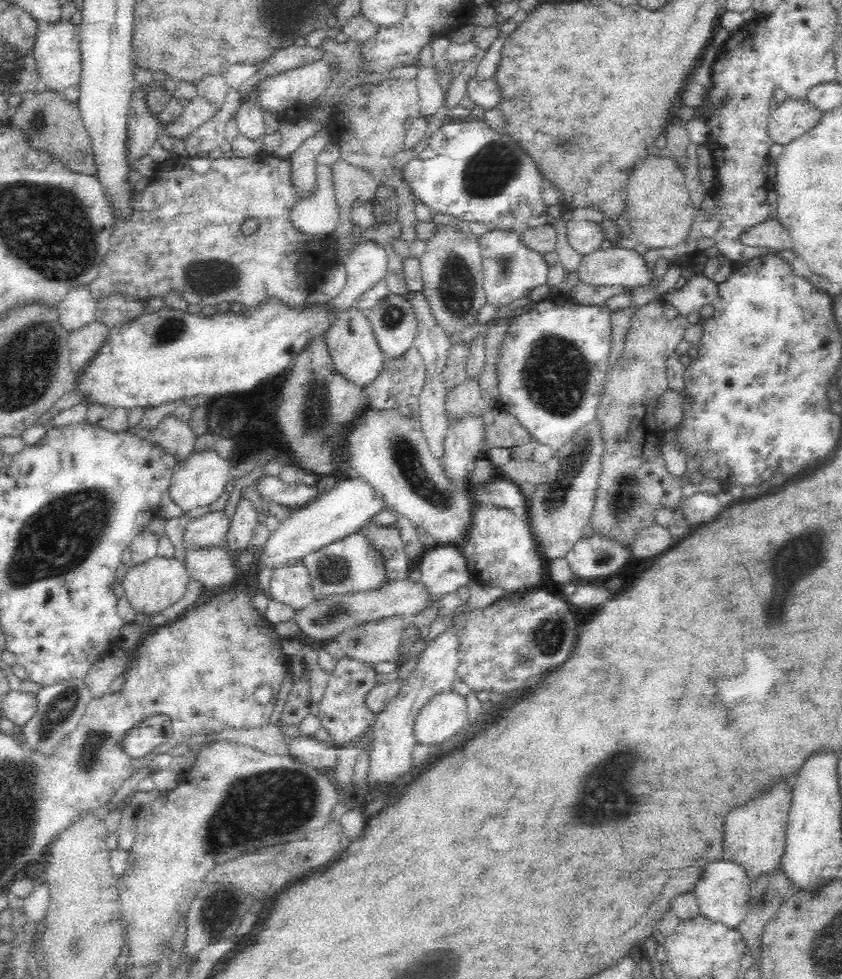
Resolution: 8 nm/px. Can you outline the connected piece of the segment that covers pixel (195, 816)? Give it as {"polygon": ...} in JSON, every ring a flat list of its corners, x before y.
{"polygon":[[211,740,201,747,192,746,192,752,195,754,195,762,194,766,190,766,190,774,192,774,190,780,180,782,176,788,168,792,158,793,158,798,135,810,136,835,131,848,127,851,127,864,117,888,119,890,120,912,125,920,125,926,127,926,127,942,130,948,129,960,148,960,149,957,156,956,156,951,153,949,161,941,171,940,179,917,182,914,186,916,192,898,196,896,196,892,203,885,202,878,217,861,229,860,229,857,238,856,240,852,246,852,248,848,260,848,260,846,268,846,268,844,302,839,310,830,325,826,325,823,333,815,334,808,340,803,338,800,340,790,338,790,339,785,334,770,318,768,317,766,300,762,288,754,268,754,258,748,230,740]]}

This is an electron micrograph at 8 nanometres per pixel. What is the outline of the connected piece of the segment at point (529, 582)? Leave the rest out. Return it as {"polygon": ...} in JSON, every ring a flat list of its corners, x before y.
{"polygon":[[478,502,474,521,471,538,460,548,467,560,467,571,471,580,501,588,507,593,520,593,541,586,550,578,550,558,543,554,528,518,518,516,509,508]]}

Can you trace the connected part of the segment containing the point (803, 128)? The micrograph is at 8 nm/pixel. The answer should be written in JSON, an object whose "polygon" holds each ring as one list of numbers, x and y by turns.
{"polygon":[[788,98,771,111,767,133,776,144,788,144,819,124,824,113,808,100]]}

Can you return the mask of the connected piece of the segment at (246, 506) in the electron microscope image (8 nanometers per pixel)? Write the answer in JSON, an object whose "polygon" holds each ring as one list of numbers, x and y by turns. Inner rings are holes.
{"polygon":[[243,490,240,492,240,499,236,504,235,514,233,515,233,519,230,523,226,536,229,548,236,553,238,553,241,549,252,548,249,544,252,537,252,530,254,530,256,525,259,523,258,510,256,510,254,502,252,502,250,498,246,498,246,496,242,495,242,492]]}

